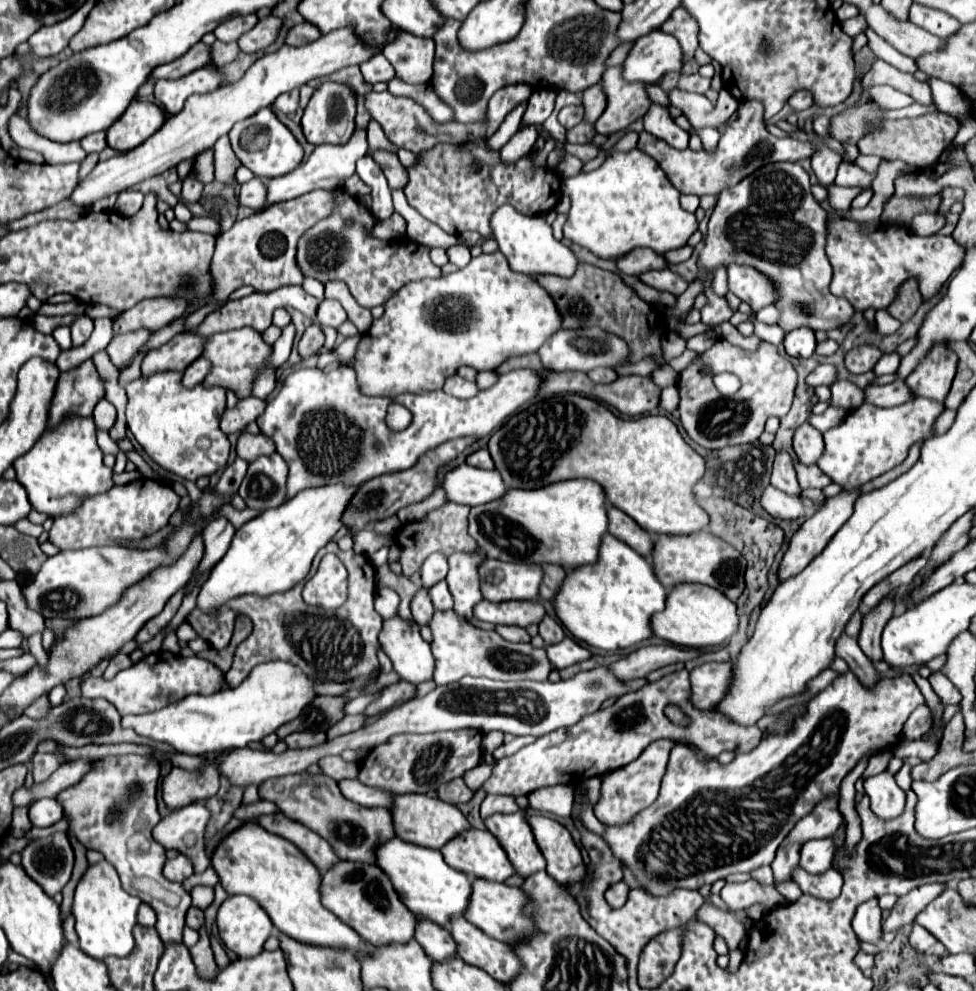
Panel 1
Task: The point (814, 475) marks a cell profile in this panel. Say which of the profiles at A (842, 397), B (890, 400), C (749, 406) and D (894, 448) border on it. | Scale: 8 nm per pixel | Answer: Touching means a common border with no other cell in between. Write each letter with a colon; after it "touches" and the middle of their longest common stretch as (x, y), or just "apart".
A: apart
B: apart
C: apart
D: touches (825, 473)

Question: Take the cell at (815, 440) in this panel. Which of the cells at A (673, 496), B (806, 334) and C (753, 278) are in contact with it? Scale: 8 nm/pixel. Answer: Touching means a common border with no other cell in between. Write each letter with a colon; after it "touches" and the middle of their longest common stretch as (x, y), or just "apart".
A: apart
B: apart
C: apart

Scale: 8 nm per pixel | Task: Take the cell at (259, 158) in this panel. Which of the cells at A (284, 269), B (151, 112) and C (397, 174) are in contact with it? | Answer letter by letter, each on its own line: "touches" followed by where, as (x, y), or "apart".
A: apart
B: apart
C: apart

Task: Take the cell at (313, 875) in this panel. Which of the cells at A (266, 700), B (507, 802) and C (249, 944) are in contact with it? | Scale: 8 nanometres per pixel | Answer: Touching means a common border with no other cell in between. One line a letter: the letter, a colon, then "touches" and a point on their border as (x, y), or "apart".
A: apart
B: apart
C: touches (258, 904)

